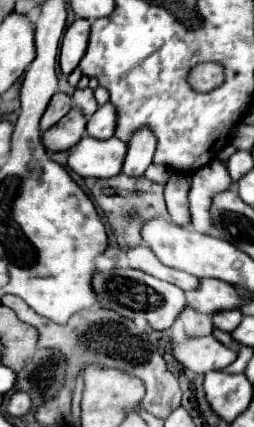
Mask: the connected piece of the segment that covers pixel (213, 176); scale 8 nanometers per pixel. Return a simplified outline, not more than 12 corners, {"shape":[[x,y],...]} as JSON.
{"shape":[[213,159],[193,173],[191,227],[213,229],[213,195],[231,187],[225,163]]}

